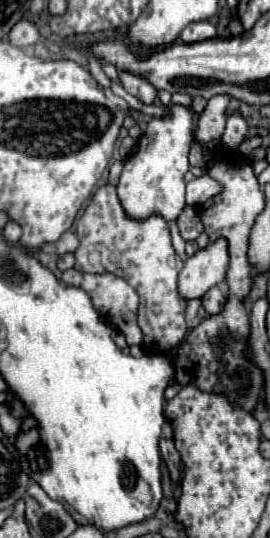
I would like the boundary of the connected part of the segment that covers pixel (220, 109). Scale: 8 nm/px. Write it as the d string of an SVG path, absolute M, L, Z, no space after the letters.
M216 95L208 101L208 105L200 113L200 119L198 119L198 125L196 125L198 143L220 141L220 137L224 133L228 103L230 103L228 95Z

